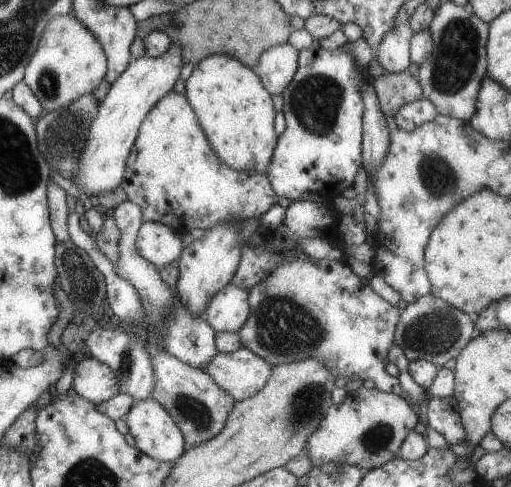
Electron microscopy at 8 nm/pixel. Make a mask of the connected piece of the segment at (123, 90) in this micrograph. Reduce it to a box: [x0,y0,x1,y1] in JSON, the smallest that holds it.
[68,41,186,203]

